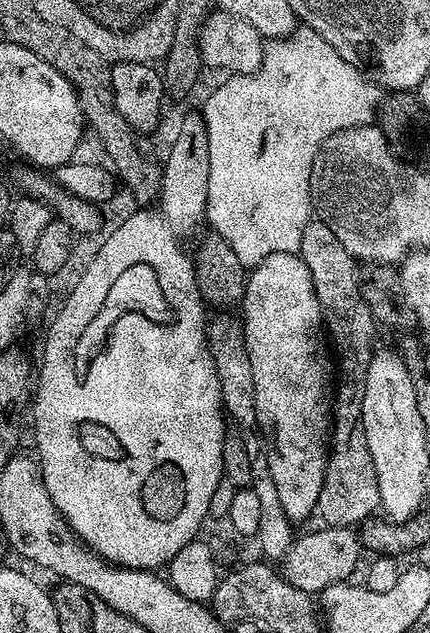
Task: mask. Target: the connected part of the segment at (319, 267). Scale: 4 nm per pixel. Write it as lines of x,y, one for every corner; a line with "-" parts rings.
311,220
303,228
303,240
299,251
301,258
307,264
307,272
311,272
311,284
315,284
315,296
319,300
319,308
323,319
324,329
327,331
331,350
337,353
339,371
339,385
335,390
335,405
331,410
331,445
329,457
325,459
325,479
323,488
319,491
316,513
321,514
325,526
356,527
366,520
372,519
378,513
381,501
379,500
379,480
375,476
375,464
371,460
371,452
365,447
365,433
361,423
361,393
365,390
365,377
369,361
373,359
375,345
373,337
379,331
378,323
373,320
371,308
367,308
367,300
363,300
361,291
361,276
358,263
343,248
339,236
327,228
319,220

